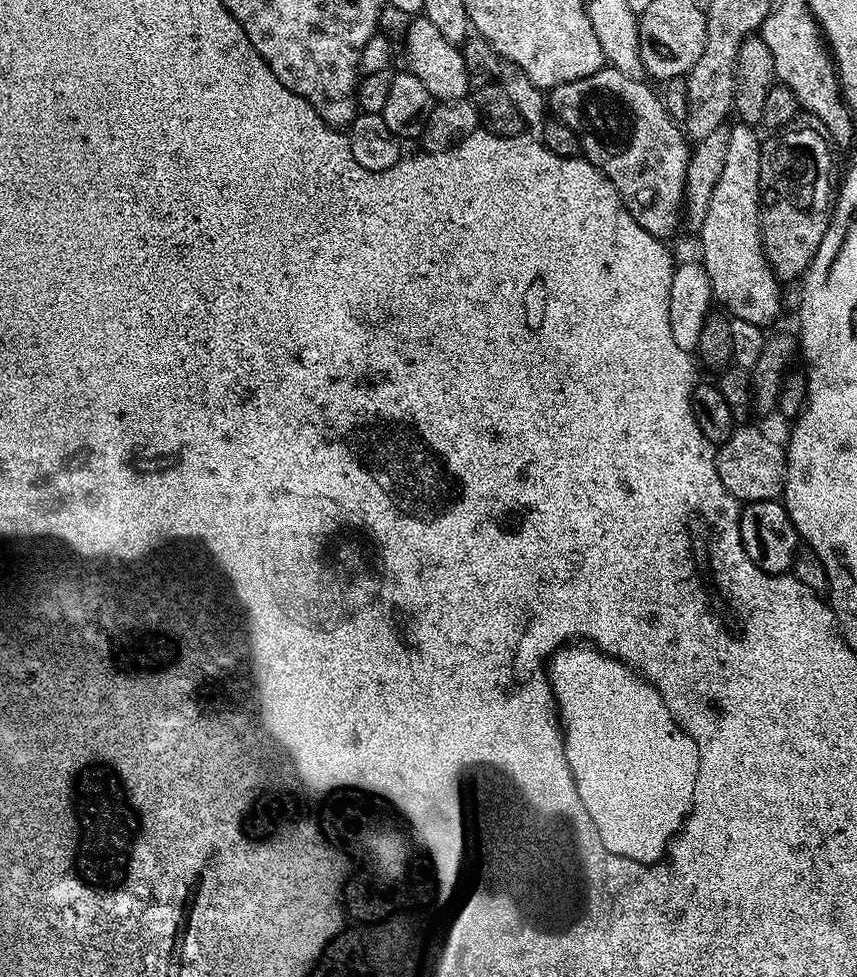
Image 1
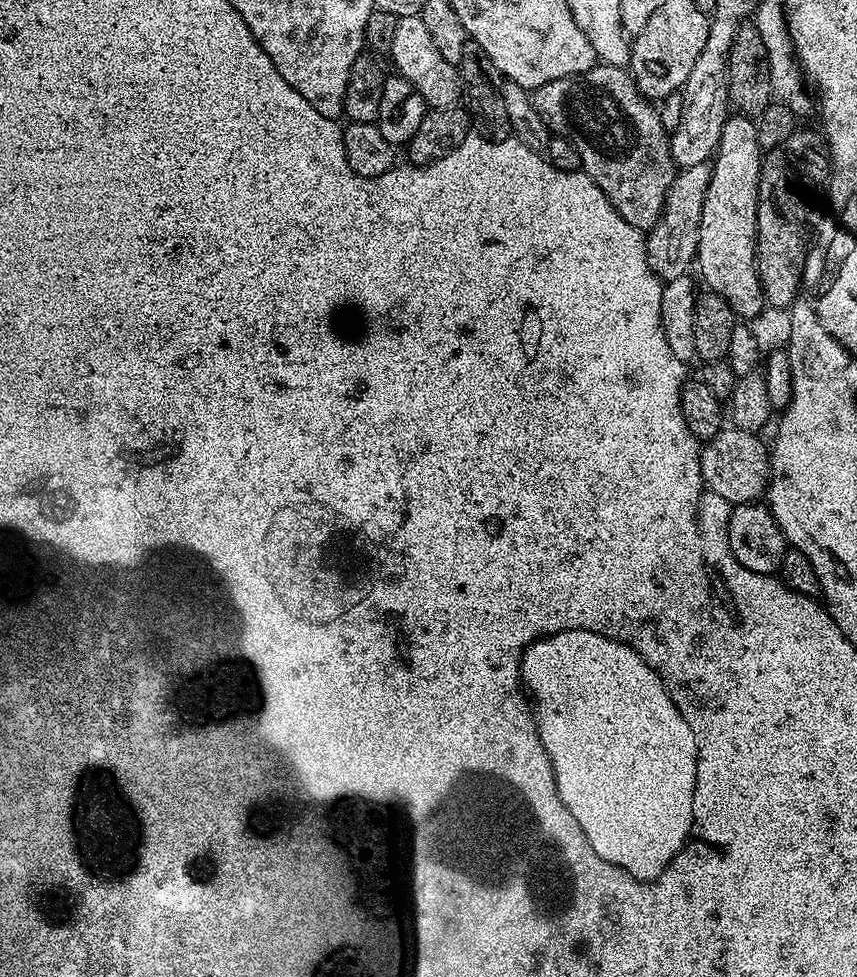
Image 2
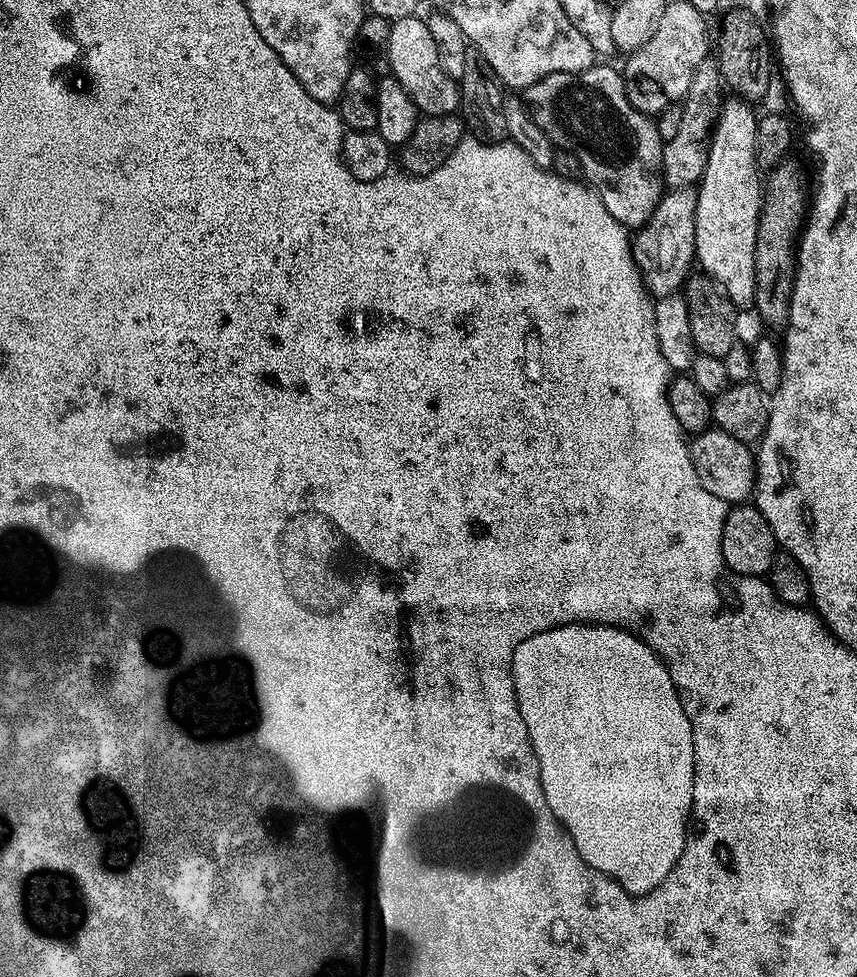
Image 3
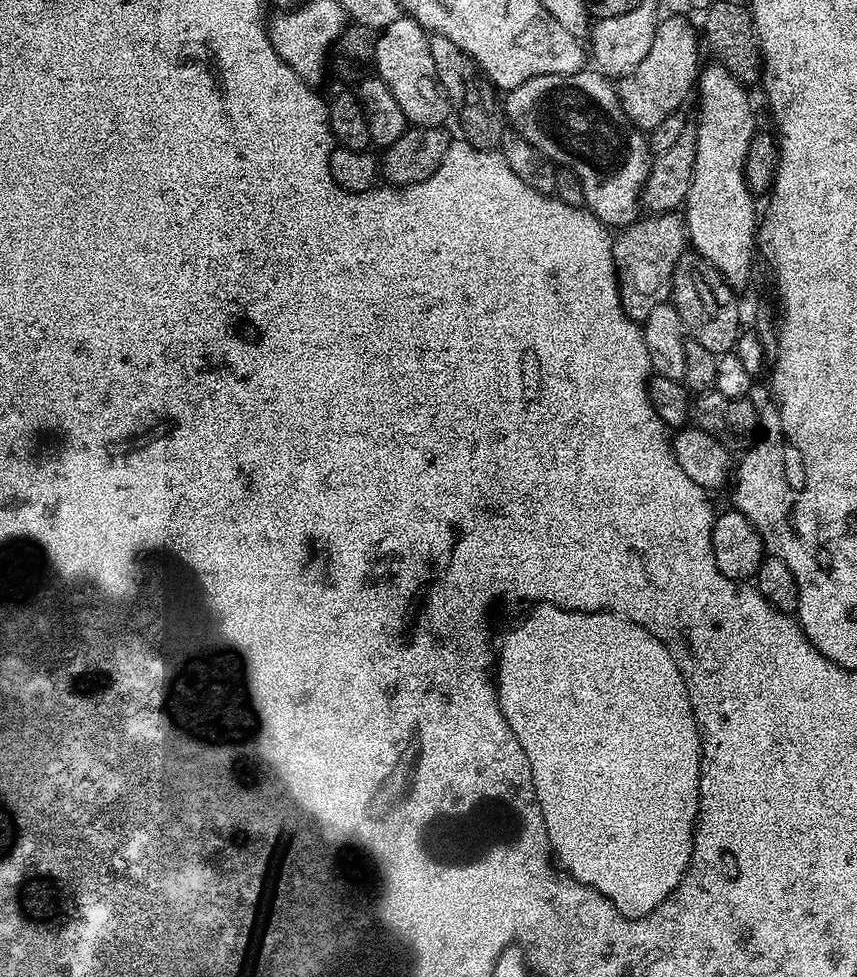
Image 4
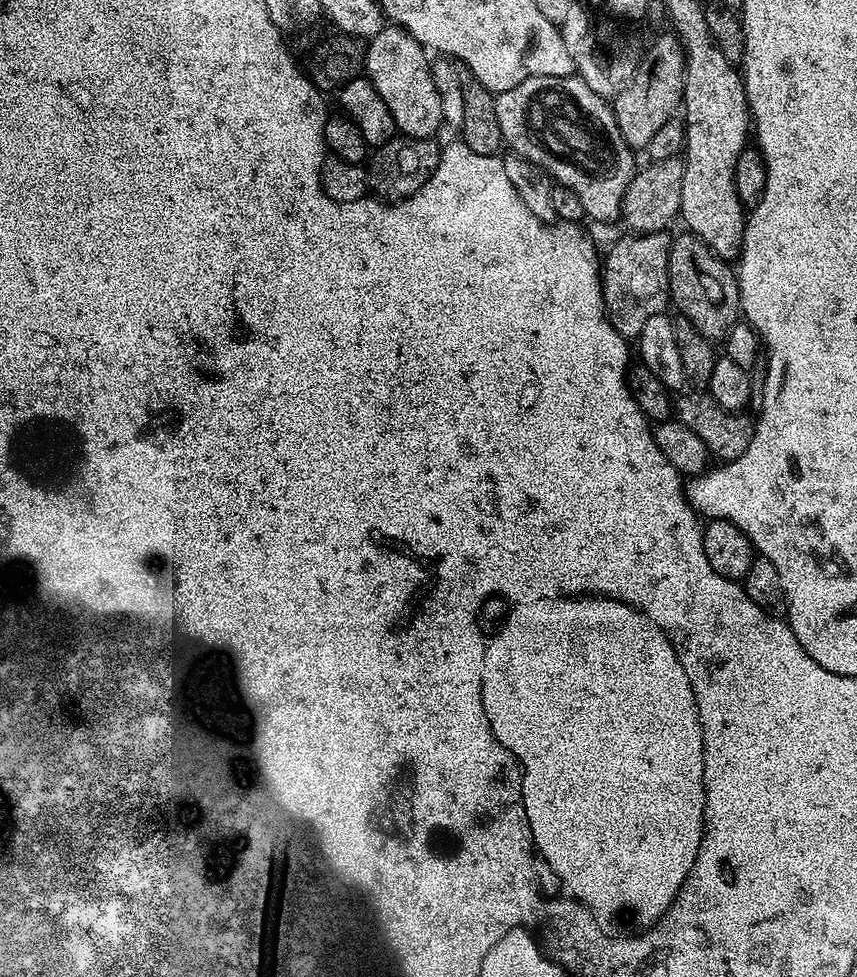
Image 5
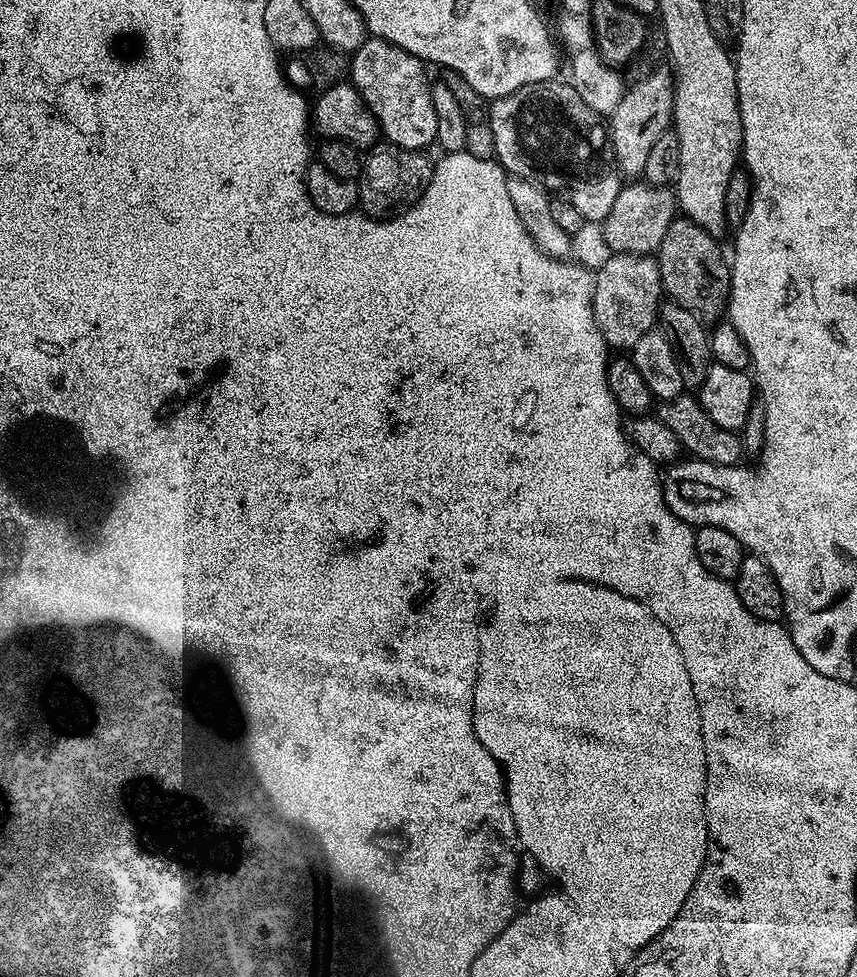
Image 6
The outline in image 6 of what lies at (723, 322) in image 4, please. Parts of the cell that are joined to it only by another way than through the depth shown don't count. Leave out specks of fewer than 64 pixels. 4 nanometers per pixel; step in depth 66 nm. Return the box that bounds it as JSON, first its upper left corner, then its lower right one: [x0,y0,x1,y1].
[656,218,732,318]

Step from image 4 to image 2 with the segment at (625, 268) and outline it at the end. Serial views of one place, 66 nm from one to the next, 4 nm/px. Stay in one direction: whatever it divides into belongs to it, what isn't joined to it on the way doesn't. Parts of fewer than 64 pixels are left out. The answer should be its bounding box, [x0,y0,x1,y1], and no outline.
[646,162,712,282]

